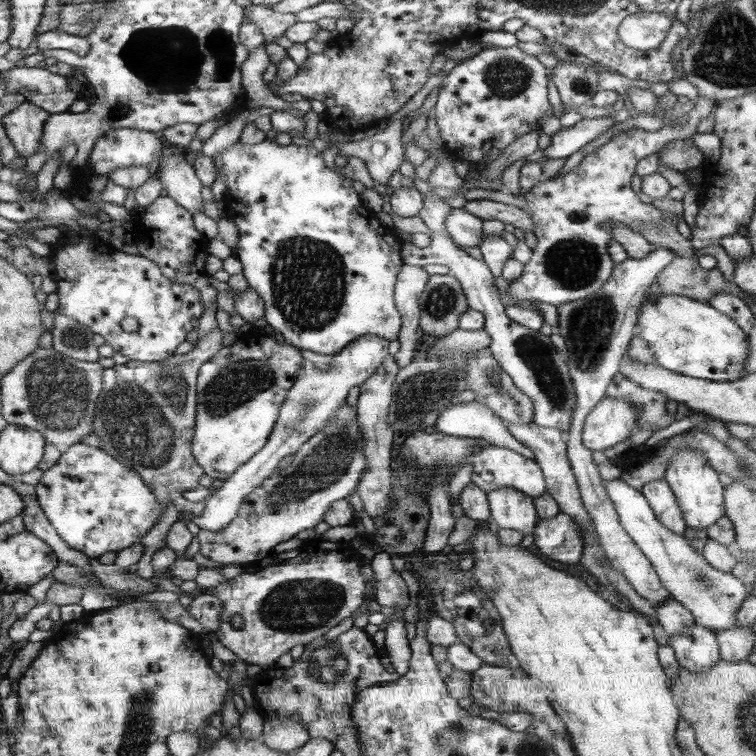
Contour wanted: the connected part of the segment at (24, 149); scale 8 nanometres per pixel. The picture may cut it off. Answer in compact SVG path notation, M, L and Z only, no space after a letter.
M26 100L2 118L8 138L15 144L18 154L26 159L39 149L43 126L50 113Z

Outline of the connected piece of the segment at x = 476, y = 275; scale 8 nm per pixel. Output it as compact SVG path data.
M430 189L423 196L422 210L417 214L432 230L432 243L428 247L417 247L415 244L404 242L400 248L403 264L424 267L426 264L440 264L448 266L449 274L460 281L463 293L466 295L470 308L480 311L485 318L483 329L489 334L488 349L498 362L503 372L513 380L522 393L530 396L534 403L533 422L542 427L554 428L562 431L564 437L568 434L572 411L576 405L574 383L569 373L564 357L550 337L540 331L526 328L514 322L505 311L505 304L501 300L498 287L494 284L495 276L484 259L476 259L457 247L445 229L446 217L450 214L452 206L446 200L431 193Z

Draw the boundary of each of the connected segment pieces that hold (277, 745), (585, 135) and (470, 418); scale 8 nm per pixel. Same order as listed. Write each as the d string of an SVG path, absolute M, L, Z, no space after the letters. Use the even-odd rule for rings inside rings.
M295 714L286 718L265 719L261 735L263 743L276 752L292 754L310 740L307 726Z
M599 116L593 119L583 118L570 128L562 127L553 136L551 136L550 145L544 148L545 160L554 160L556 158L567 159L574 152L592 142L600 134L606 132L616 123L612 121L613 117Z
M476 401L454 404L444 410L438 416L435 428L446 435L476 438L484 444L517 451L525 458L535 459L532 451L508 432L508 428L490 408Z

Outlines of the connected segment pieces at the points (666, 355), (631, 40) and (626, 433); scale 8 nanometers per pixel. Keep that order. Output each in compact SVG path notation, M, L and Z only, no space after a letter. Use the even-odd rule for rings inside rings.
M661 294L640 307L635 335L649 342L657 364L672 372L712 382L734 382L745 374L749 342L741 326L710 303Z
M639 12L627 17L619 26L619 37L635 50L658 49L672 22L666 13Z
M608 396L603 397L584 422L581 436L583 446L592 452L613 448L618 443L629 439L634 430L638 430L638 418L640 418L640 413L630 403L616 401Z

